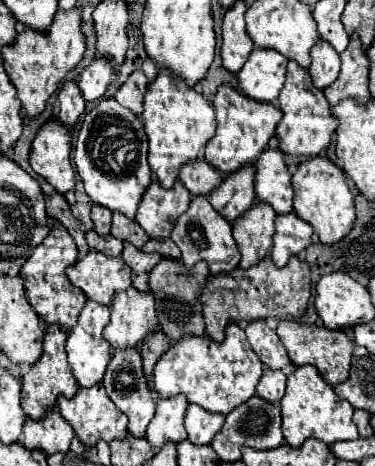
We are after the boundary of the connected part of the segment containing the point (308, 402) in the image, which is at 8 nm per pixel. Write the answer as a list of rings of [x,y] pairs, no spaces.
[[[299,366],[287,376],[287,392],[279,406],[283,416],[283,436],[295,448],[301,446],[307,438],[317,438],[325,444],[359,438],[357,426],[351,420],[353,406],[333,392],[333,388],[319,376],[315,366]]]

